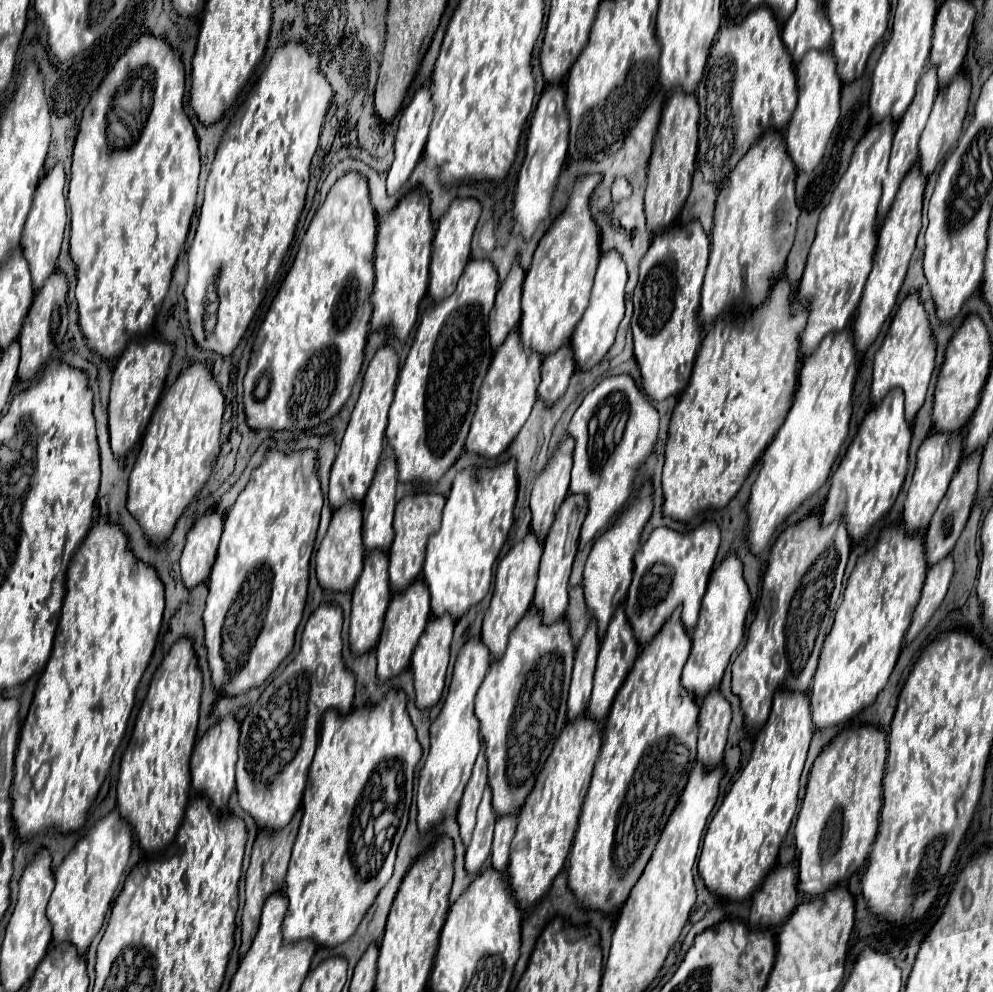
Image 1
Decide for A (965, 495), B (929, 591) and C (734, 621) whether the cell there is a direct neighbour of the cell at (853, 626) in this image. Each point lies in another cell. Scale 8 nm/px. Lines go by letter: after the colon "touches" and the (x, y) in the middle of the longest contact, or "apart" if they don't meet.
A: touches (924, 545)
B: touches (916, 604)
C: apart

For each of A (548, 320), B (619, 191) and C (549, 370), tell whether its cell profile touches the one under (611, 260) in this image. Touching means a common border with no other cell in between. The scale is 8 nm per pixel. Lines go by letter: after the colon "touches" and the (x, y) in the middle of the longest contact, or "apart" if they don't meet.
A: touches (589, 297)
B: apart
C: touches (572, 355)

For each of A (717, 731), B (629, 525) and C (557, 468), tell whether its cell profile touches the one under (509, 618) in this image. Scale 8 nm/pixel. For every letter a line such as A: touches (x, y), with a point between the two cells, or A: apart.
A: apart
B: apart
C: touches (536, 536)

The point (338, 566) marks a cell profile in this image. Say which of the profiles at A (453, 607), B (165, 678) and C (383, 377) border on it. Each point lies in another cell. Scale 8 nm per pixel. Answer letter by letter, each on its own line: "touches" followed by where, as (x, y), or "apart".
A: apart
B: apart
C: touches (346, 503)

